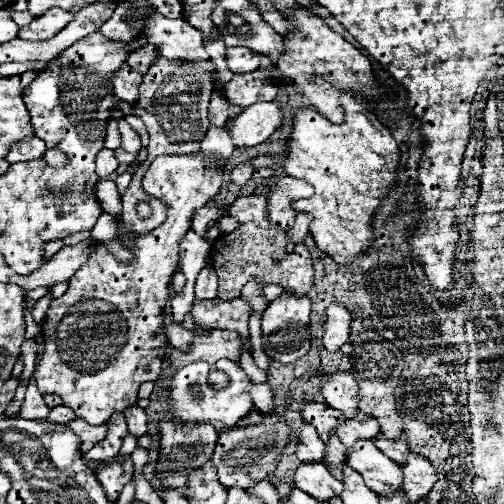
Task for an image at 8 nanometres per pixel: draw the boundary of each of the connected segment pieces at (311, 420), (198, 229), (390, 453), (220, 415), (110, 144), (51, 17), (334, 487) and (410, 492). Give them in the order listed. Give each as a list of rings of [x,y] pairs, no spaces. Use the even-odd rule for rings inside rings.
[[[320,402],[306,404],[302,410],[302,416],[308,424],[312,424],[316,428],[316,432],[324,444],[330,438],[330,432],[334,432],[334,428],[338,428],[338,424],[342,424],[342,420],[346,420],[346,416],[342,416],[342,412],[332,410],[330,406],[320,404]]]
[[[211,200],[206,206],[195,213],[191,228],[198,236],[206,238],[208,236],[208,228],[210,228],[210,221],[218,220],[220,217],[215,201]]]
[[[374,438],[376,448],[382,450],[390,460],[394,460],[396,464],[404,464],[406,462],[406,454],[410,454],[408,448],[408,440],[400,438],[400,440],[388,440],[388,438]]]
[[[220,359],[213,365],[204,361],[197,361],[194,364],[188,364],[186,368],[178,370],[176,376],[170,382],[170,392],[168,392],[168,412],[186,422],[186,424],[196,424],[196,422],[210,422],[214,426],[220,424],[220,428],[224,426],[236,426],[240,420],[244,420],[248,414],[252,414],[254,410],[254,402],[250,396],[250,386],[252,380],[244,374],[244,370],[238,364],[226,359]],[[211,367],[222,370],[224,374],[230,376],[230,386],[224,390],[214,390],[206,380],[208,380],[208,372]]]
[[[112,118],[106,128],[106,148],[116,150],[116,148],[120,148],[120,142],[122,140],[120,140],[120,132],[118,132],[118,122]]]
[[[50,8],[44,16],[38,16],[32,24],[20,28],[18,36],[24,40],[50,40],[52,36],[56,36],[56,32],[66,28],[70,20],[74,20],[72,12],[66,12],[62,8]]]
[[[300,464],[294,476],[294,486],[322,502],[340,496],[344,488],[344,484],[336,480],[324,464]]]
[[[410,454],[406,466],[402,466],[402,472],[404,492],[410,498],[410,502],[424,500],[438,480],[438,470],[420,454]]]

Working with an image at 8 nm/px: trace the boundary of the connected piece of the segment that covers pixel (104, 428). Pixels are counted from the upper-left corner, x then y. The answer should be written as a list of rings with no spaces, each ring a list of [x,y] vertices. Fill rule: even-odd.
[[[82,418],[72,420],[68,426],[74,434],[78,434],[82,438],[82,452],[88,452],[98,442],[102,442],[106,438],[106,432],[108,432],[108,424],[92,426],[92,424],[86,424],[86,420],[82,420]]]

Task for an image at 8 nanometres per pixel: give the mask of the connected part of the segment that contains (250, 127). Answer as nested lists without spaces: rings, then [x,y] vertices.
[[[258,102],[248,106],[232,124],[228,124],[230,138],[236,146],[256,146],[282,124],[282,108],[278,102]]]

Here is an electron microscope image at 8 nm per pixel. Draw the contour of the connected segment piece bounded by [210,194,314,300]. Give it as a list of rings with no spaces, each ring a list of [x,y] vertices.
[[[258,194],[236,198],[232,202],[230,214],[238,218],[240,228],[232,234],[220,236],[212,244],[210,258],[218,274],[218,298],[222,300],[238,298],[242,286],[250,278],[260,278],[266,284],[278,284],[288,292],[296,292],[298,296],[308,294],[308,290],[314,284],[314,268],[312,268],[312,258],[308,248],[304,244],[298,244],[292,254],[286,252],[286,244],[288,244],[286,232],[268,224],[266,200],[268,200],[266,196],[258,196]]]

